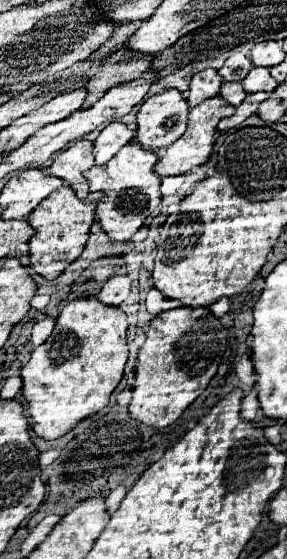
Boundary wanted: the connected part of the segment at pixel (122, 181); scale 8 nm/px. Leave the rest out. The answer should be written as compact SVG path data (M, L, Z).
M129 143L127 147L121 147L121 151L109 163L91 167L85 173L85 179L91 183L91 191L103 191L103 199L97 203L97 217L101 229L111 241L129 241L143 225L143 221L153 213L153 209L161 203L161 177L153 171L155 163L157 155L153 151Z

